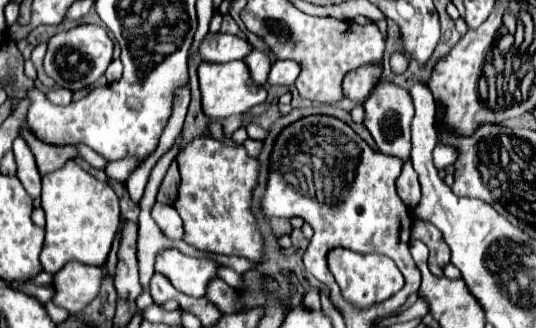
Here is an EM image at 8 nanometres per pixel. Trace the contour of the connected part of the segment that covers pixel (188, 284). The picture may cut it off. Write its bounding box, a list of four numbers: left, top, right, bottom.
[155,250,219,298]

